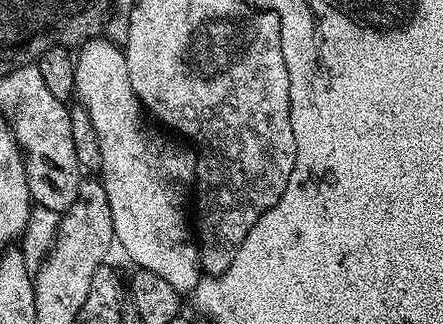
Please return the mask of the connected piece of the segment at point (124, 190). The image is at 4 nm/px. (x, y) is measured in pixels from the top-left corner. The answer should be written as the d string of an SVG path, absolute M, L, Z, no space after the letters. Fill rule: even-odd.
M94 39L77 50L74 59L74 92L81 108L88 111L96 139L100 145L100 180L108 195L108 207L112 211L112 227L115 242L131 257L139 269L147 269L160 275L180 294L193 294L200 280L198 245L192 229L186 226L186 196L191 196L196 185L196 157L189 148L177 145L173 136L165 132L153 137L146 133L146 121L132 91L128 79L128 63L125 52L109 39Z

